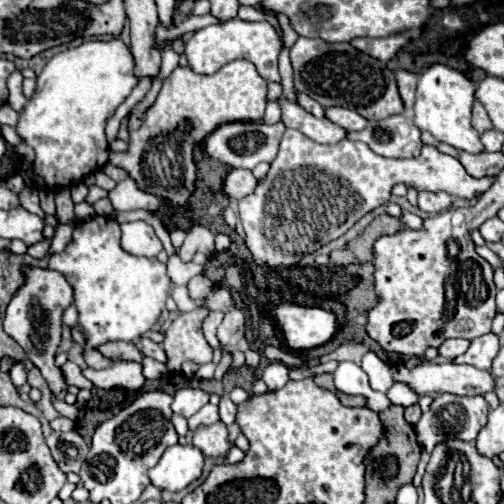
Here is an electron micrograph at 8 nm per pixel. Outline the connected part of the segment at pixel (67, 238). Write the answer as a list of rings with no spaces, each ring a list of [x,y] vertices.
[[[64,223],[58,225],[58,231],[56,231],[56,235],[52,237],[52,241],[50,241],[50,249],[48,249],[50,255],[62,253],[62,251],[66,249],[66,245],[72,241],[72,227],[74,227],[74,225],[64,225]]]

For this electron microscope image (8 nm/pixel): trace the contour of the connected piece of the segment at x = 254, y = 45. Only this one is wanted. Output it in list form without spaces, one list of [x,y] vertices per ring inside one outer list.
[[[230,19],[226,23],[210,25],[192,35],[190,41],[186,41],[186,57],[188,65],[194,73],[200,75],[212,75],[216,73],[222,65],[234,61],[234,59],[246,59],[250,61],[256,71],[266,79],[266,81],[280,81],[278,73],[278,55],[282,49],[282,41],[274,27],[270,23],[250,23],[242,19]]]

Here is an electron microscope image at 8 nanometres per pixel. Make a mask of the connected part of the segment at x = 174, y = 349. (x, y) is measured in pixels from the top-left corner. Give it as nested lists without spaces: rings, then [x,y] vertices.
[[[202,307],[190,313],[180,313],[174,319],[162,343],[164,351],[168,353],[168,369],[180,369],[180,365],[188,359],[196,363],[212,361],[212,347],[202,335],[202,321],[206,315],[208,309]]]

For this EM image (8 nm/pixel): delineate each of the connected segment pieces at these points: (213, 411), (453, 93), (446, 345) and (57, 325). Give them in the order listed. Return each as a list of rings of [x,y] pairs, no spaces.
[[[206,405],[204,409],[200,409],[198,413],[194,413],[190,419],[188,419],[188,427],[190,431],[196,431],[200,425],[212,425],[216,423],[220,417],[218,417],[218,407],[216,405]]]
[[[448,65],[428,67],[418,81],[418,93],[416,93],[416,105],[414,105],[416,127],[420,127],[422,131],[430,131],[438,141],[444,141],[458,151],[466,151],[474,155],[482,153],[484,145],[480,141],[480,135],[470,125],[474,91],[476,91],[474,83],[468,77],[464,77],[460,71]]]
[[[446,339],[440,347],[438,347],[438,355],[444,359],[454,359],[458,355],[462,355],[468,349],[470,341],[466,339]]]
[[[26,267],[26,273],[28,279],[24,287],[20,287],[20,291],[14,295],[6,309],[4,331],[24,347],[26,357],[40,369],[42,377],[48,381],[50,391],[58,399],[64,399],[66,383],[60,375],[60,369],[54,365],[54,355],[62,335],[62,311],[72,303],[72,287],[68,285],[68,281],[64,281],[62,273],[50,269]]]

